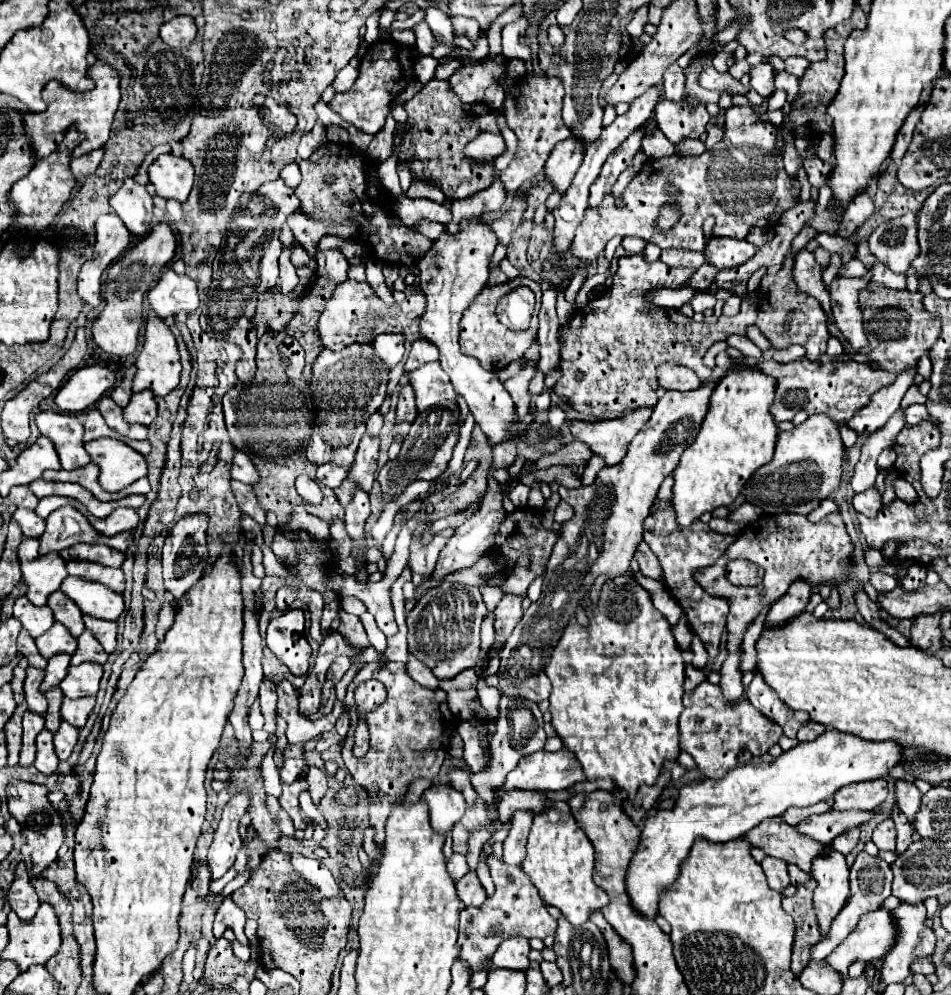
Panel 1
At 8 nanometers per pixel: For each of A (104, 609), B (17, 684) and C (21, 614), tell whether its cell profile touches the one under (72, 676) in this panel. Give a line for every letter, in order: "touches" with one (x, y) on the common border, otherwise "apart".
A: apart
B: apart
C: apart

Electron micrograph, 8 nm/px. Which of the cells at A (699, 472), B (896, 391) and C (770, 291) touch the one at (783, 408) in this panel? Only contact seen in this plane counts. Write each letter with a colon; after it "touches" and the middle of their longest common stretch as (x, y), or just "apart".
A: touches (774, 390)
B: touches (870, 397)
C: touches (814, 360)

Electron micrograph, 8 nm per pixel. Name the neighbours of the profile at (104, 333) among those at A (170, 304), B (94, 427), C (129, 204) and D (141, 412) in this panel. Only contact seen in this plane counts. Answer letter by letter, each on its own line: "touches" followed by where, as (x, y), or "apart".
A: touches (154, 286)
B: apart
C: touches (146, 234)
D: apart

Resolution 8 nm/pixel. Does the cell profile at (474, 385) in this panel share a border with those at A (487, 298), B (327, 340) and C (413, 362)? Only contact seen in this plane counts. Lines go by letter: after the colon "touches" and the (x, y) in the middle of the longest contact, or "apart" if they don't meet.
A: touches (462, 316)
B: touches (425, 300)
C: touches (434, 345)

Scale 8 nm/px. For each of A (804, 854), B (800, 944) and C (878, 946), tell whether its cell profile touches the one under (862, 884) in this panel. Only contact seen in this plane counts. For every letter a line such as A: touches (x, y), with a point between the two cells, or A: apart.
A: apart
B: touches (812, 948)
C: touches (851, 931)

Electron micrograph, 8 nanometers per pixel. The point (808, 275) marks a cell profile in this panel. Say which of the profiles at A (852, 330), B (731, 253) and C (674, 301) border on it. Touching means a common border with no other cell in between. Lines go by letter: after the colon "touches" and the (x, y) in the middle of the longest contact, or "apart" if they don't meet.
A: touches (830, 301)
B: apart
C: apart

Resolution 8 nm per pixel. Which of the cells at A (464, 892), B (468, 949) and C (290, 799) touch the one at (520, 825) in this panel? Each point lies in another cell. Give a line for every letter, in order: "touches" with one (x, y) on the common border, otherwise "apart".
A: apart
B: touches (509, 863)
C: apart

